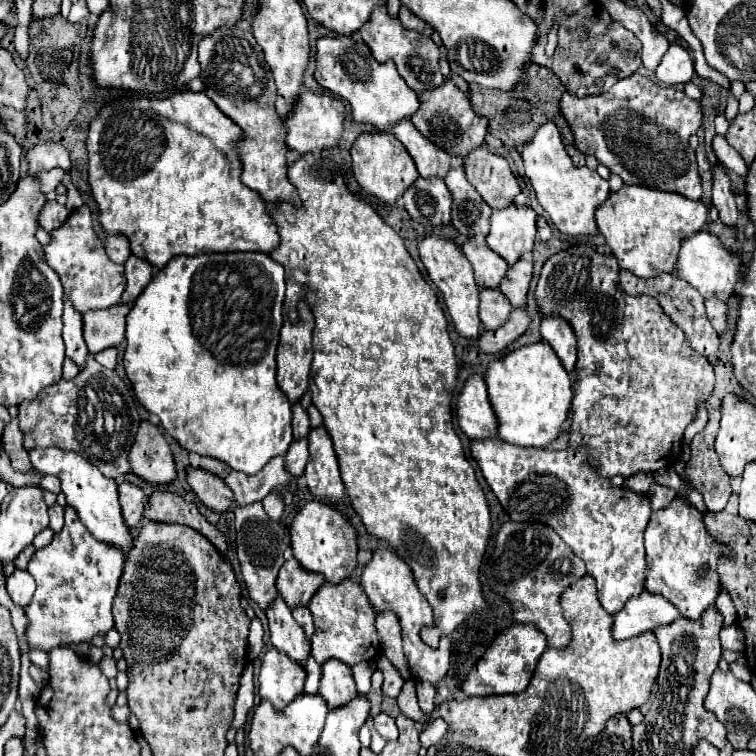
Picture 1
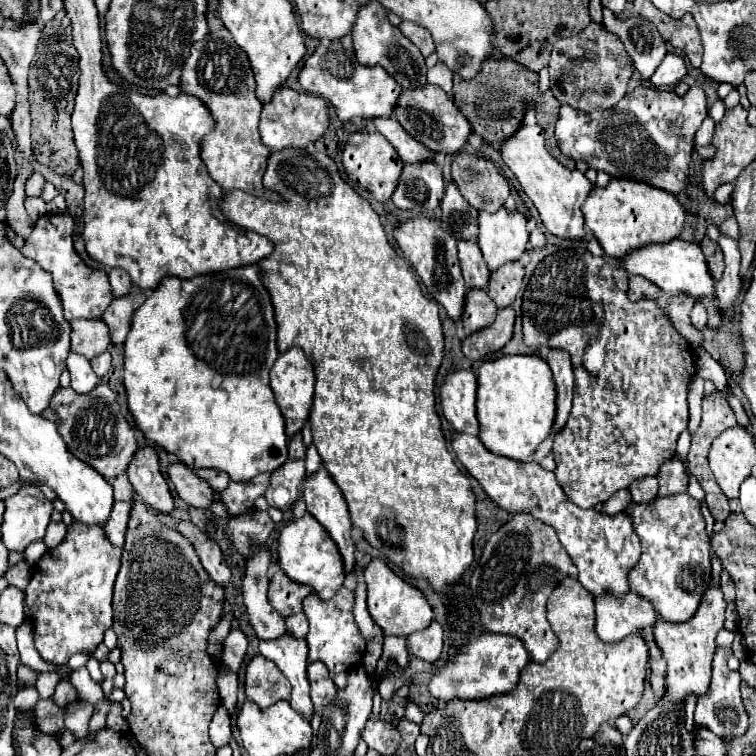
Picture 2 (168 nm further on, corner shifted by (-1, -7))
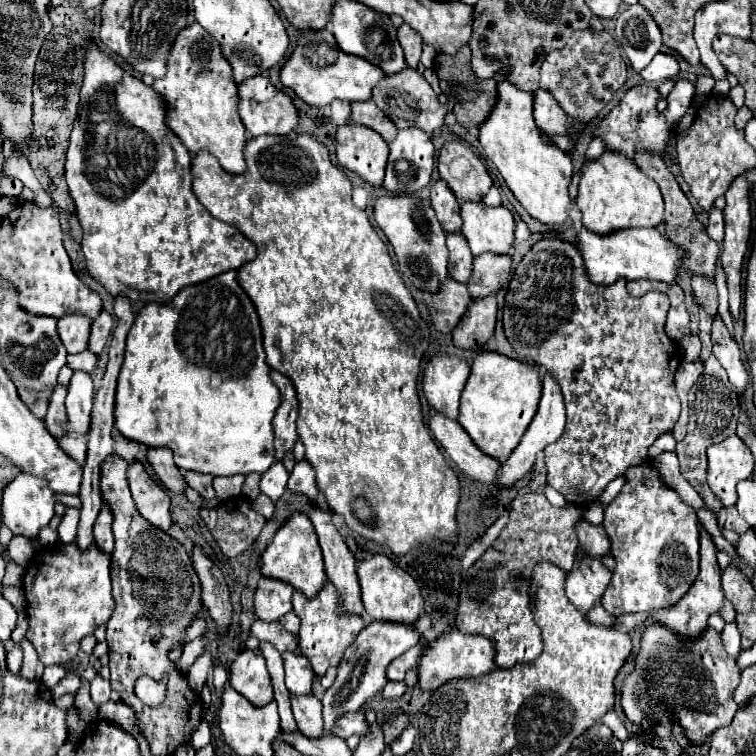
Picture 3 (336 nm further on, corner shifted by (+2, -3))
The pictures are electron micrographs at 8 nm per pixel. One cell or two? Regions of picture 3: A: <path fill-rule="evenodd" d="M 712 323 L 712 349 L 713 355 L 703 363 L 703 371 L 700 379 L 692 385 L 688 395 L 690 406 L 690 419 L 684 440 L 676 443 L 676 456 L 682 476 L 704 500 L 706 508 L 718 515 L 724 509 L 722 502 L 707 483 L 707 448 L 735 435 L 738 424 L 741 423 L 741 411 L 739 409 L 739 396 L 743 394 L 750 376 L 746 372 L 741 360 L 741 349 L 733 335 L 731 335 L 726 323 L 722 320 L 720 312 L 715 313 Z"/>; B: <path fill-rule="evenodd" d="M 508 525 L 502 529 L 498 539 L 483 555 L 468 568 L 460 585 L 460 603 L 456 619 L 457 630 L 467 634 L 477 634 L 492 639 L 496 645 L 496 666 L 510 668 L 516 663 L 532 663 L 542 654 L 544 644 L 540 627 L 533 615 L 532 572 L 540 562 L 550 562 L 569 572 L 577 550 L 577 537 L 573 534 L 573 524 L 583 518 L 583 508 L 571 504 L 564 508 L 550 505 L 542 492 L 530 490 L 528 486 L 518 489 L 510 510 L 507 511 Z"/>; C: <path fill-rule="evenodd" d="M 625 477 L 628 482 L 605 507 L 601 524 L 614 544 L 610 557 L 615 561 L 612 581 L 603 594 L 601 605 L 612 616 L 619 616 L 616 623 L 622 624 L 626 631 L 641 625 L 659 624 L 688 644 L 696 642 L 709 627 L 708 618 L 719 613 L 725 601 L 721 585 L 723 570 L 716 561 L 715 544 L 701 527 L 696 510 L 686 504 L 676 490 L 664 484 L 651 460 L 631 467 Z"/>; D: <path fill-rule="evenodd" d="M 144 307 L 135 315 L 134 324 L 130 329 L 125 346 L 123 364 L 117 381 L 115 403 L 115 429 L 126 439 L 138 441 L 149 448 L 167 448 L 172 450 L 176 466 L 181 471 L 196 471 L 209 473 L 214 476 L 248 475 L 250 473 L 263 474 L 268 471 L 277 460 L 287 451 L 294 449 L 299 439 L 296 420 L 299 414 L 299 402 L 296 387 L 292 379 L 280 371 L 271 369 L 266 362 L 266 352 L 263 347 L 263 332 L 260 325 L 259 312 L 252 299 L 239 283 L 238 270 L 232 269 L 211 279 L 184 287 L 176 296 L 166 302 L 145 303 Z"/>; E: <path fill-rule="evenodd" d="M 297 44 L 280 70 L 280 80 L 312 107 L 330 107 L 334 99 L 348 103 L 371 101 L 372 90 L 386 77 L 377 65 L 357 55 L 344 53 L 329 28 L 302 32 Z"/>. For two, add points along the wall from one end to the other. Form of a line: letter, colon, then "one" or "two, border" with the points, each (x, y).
A: two, border (712, 356), (719, 362), (729, 382), (739, 395)
B: one
C: two, border (701, 527), (699, 570), (687, 593), (674, 605), (652, 611), (628, 612), (619, 616)
D: two, border (271, 369), (269, 376), (277, 388), (280, 398), (271, 420), (276, 460)
E: one

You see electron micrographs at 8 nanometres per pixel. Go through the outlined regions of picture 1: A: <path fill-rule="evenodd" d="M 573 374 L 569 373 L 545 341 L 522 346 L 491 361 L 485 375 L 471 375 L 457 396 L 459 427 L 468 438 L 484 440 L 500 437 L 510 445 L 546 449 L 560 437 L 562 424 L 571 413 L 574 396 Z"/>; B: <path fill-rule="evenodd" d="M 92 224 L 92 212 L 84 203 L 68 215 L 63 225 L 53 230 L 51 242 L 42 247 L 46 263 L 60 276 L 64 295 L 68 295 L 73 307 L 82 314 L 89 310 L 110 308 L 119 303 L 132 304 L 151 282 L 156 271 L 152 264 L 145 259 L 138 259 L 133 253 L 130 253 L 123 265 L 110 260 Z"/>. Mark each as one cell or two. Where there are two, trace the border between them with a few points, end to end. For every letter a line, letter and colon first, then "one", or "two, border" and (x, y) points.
A: two, border (484, 376), (489, 401), (496, 414), (499, 436)
B: two, border (123, 264), (126, 283), (121, 296), (121, 302)

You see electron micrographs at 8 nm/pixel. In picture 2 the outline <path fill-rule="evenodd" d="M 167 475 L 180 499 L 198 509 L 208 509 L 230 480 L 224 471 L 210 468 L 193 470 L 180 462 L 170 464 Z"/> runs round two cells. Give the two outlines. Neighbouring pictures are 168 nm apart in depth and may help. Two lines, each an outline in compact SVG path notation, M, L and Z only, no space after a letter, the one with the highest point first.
M183 463L170 464L167 475L175 486L177 495L190 507L208 509L217 498L217 494L209 484L204 479L200 479L193 469Z
M200 468L195 469L194 473L196 473L200 479L204 479L217 495L227 488L230 480L230 477L227 476L224 471L218 471L217 469Z

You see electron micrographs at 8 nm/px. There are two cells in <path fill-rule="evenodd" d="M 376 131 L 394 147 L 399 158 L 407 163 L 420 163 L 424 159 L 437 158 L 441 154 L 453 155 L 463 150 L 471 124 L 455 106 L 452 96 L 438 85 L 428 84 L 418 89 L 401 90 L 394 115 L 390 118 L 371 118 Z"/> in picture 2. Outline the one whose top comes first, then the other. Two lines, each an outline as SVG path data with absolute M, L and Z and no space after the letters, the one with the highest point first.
M428 84L418 89L401 90L393 117L412 139L438 156L441 154L454 156L459 150L463 150L468 136L472 133L471 124L455 106L452 96L447 95L438 85Z
M395 117L371 118L370 121L375 125L376 131L391 143L403 162L420 163L424 159L438 157L433 151L429 151L427 147L412 139L411 135L403 129L403 126L400 126Z

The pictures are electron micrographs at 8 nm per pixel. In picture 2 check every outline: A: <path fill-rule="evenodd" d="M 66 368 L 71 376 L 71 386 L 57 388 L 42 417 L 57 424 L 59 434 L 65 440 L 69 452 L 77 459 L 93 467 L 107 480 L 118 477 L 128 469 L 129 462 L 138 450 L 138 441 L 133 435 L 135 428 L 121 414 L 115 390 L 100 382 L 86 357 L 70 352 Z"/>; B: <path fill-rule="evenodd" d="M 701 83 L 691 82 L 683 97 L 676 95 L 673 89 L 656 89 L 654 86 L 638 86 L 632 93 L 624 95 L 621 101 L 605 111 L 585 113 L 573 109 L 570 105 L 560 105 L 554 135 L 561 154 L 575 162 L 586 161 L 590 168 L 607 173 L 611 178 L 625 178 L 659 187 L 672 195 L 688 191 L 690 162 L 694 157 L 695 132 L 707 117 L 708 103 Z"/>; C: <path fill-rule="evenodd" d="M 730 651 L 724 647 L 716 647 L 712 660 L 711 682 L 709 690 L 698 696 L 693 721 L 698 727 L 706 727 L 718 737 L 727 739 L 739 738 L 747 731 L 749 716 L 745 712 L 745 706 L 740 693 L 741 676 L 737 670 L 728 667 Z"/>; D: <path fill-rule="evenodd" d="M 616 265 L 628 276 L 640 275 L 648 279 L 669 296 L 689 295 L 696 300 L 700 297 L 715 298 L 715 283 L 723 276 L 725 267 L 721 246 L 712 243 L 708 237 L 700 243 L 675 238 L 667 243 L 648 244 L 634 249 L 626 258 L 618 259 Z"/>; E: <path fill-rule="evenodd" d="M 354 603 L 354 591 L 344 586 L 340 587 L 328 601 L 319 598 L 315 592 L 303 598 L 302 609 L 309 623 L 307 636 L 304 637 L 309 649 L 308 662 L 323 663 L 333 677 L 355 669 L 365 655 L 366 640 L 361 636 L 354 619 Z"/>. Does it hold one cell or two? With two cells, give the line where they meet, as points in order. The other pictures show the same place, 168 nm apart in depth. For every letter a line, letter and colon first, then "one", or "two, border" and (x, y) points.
A: two, border (100, 382), (89, 394), (78, 394), (70, 387)
B: one
C: one
D: two, border (700, 243), (699, 245), (709, 274), (715, 282)
E: one

